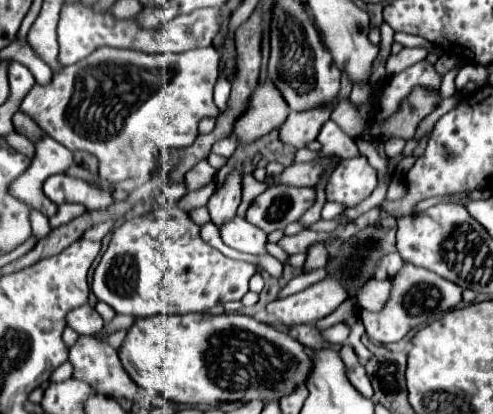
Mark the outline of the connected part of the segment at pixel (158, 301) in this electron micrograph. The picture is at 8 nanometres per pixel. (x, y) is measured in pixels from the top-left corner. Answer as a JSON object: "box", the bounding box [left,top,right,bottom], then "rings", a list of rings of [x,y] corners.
{"box":[91,207,257,317],"rings":[[[173,207],[173,209],[155,209],[151,213],[145,213],[145,215],[139,215],[139,217],[133,217],[129,221],[123,221],[111,235],[111,241],[109,241],[109,247],[107,251],[103,253],[99,265],[95,267],[95,273],[93,273],[93,281],[91,281],[91,291],[95,293],[95,297],[103,303],[107,303],[109,307],[115,309],[115,313],[123,313],[123,315],[133,315],[133,317],[151,317],[151,315],[157,315],[157,313],[197,313],[197,311],[207,311],[215,305],[223,305],[227,301],[241,301],[243,295],[249,291],[249,279],[257,273],[257,267],[251,265],[251,263],[245,263],[245,261],[233,261],[225,255],[221,255],[217,249],[213,249],[211,245],[207,245],[201,237],[199,237],[199,227],[191,221],[191,217]]]}

